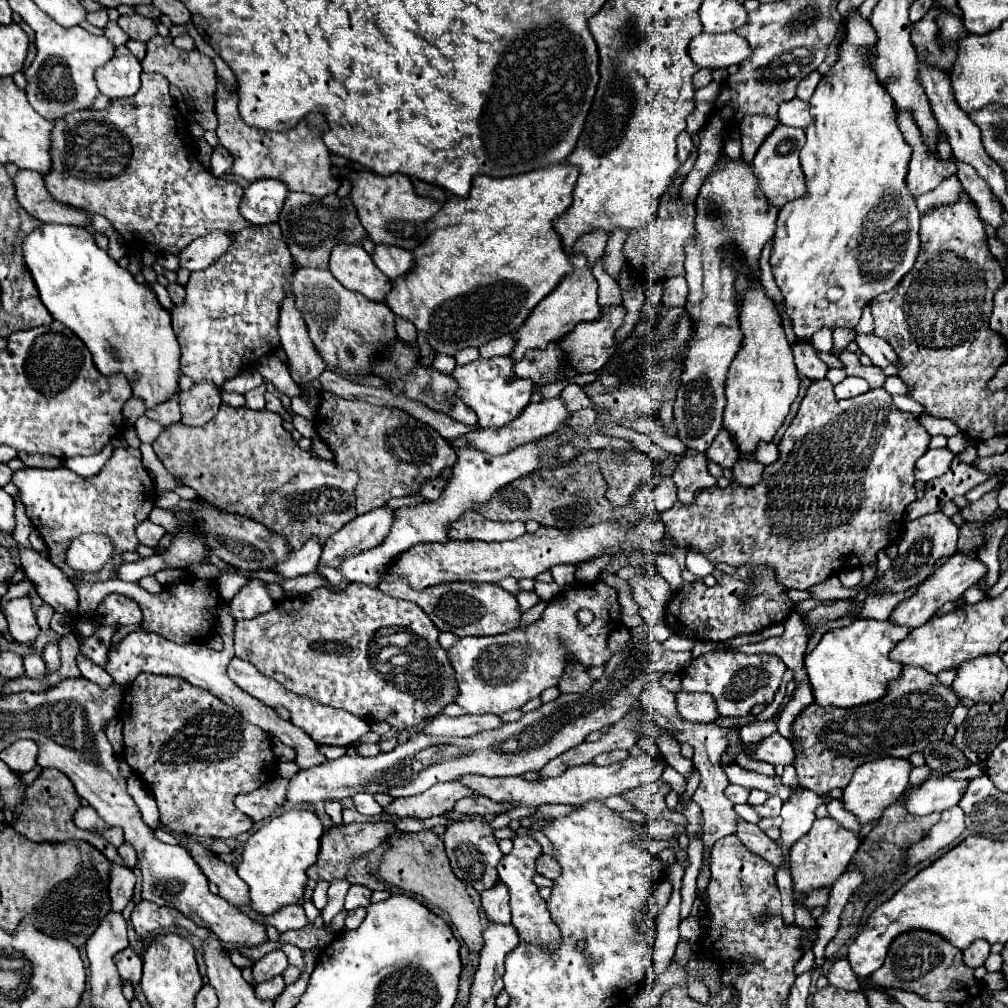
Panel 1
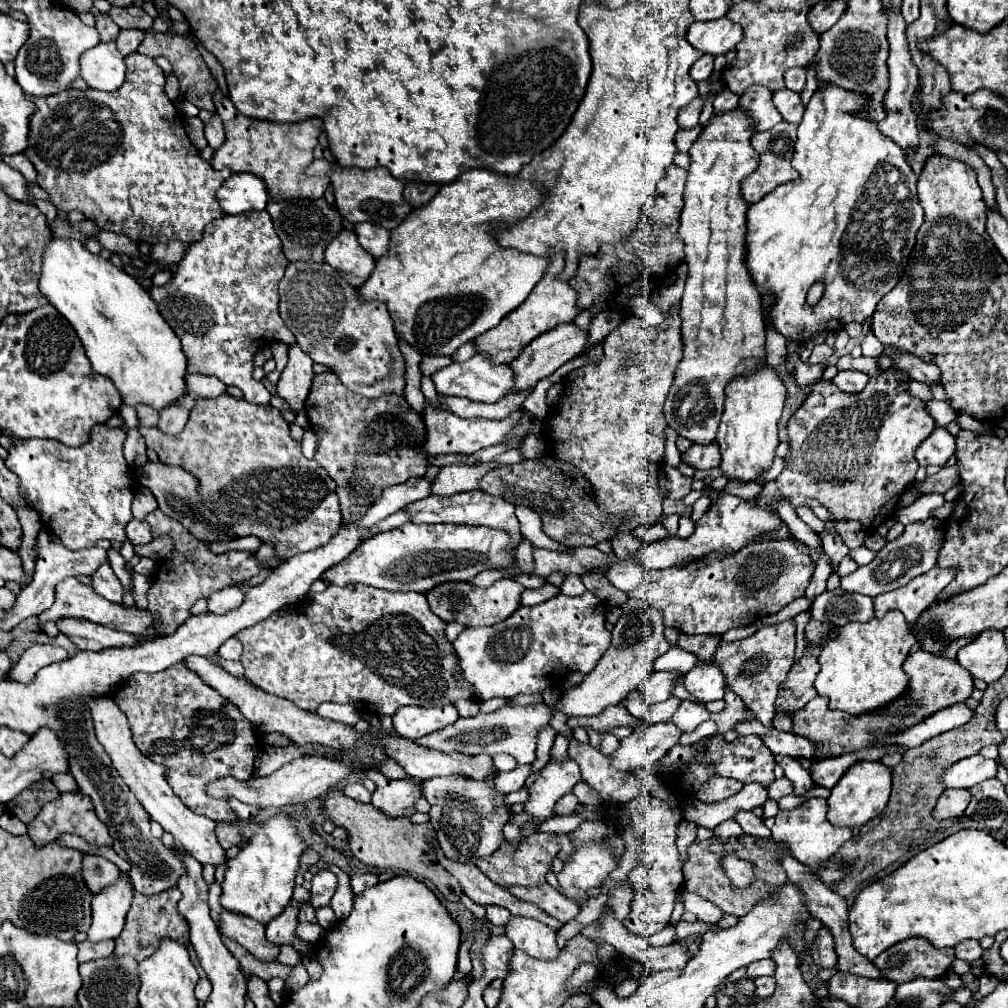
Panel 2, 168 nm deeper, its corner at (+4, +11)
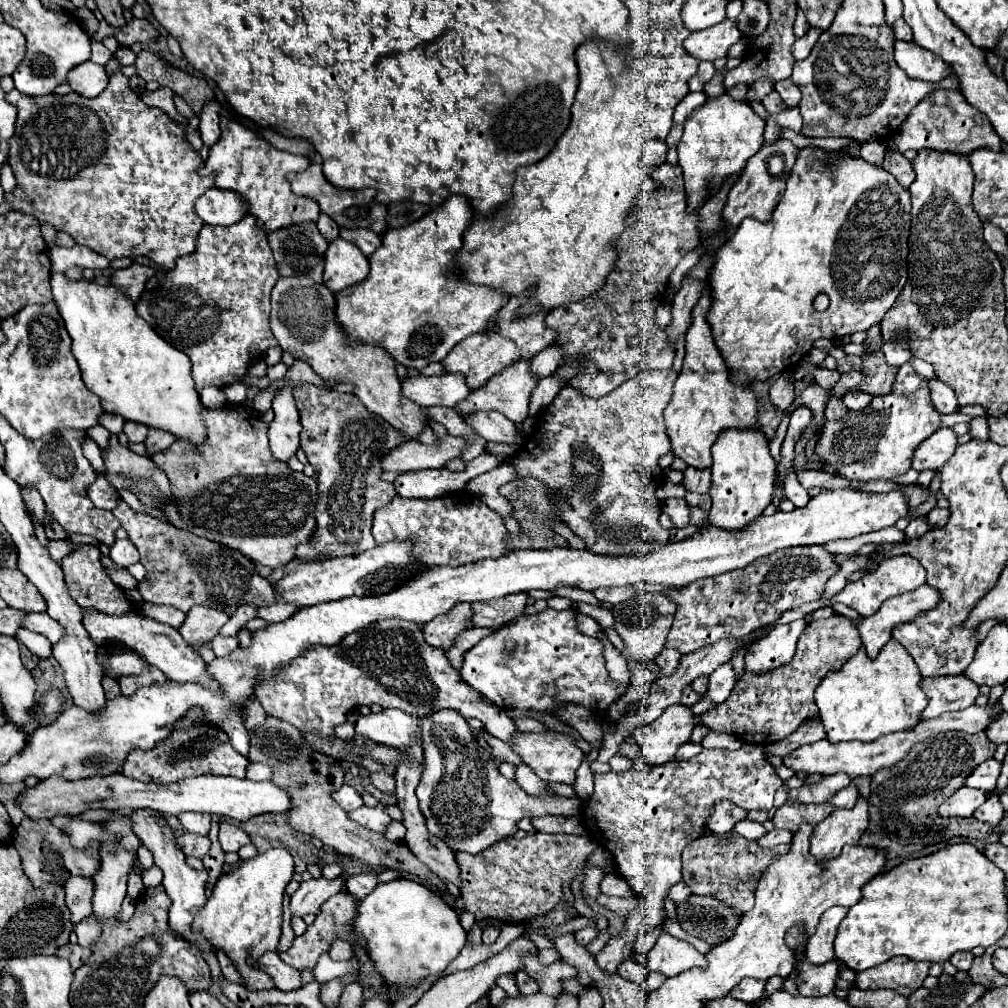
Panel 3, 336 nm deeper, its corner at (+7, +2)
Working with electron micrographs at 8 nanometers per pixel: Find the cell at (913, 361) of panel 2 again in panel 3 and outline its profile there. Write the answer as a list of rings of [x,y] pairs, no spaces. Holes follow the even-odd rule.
[[[930,380],[928,382],[930,392],[932,392],[932,402],[940,414],[954,414],[960,410],[960,404],[952,392],[950,386],[946,386],[942,380]]]

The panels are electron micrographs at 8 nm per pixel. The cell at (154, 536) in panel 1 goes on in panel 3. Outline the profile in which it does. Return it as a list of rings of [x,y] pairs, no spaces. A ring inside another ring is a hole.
[[[116,540],[110,546],[110,558],[120,568],[128,568],[130,564],[136,564],[140,560],[140,556],[138,556],[134,544],[130,544],[130,540]]]

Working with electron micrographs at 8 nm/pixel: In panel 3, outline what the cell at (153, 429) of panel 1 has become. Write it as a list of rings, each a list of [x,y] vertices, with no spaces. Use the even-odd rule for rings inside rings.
[[[102,414],[100,416],[100,424],[110,432],[110,434],[118,434],[122,432],[122,426],[124,426],[124,418],[116,416],[116,414]]]

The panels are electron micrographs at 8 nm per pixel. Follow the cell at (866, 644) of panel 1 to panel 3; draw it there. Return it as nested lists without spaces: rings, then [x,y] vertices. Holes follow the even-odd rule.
[[[890,640],[876,660],[870,660],[866,650],[860,648],[842,670],[830,672],[816,690],[816,704],[820,708],[820,722],[826,730],[826,738],[832,744],[842,740],[874,742],[890,732],[912,730],[928,704],[920,680],[922,676],[916,662],[912,662],[912,656],[908,656],[898,642]]]

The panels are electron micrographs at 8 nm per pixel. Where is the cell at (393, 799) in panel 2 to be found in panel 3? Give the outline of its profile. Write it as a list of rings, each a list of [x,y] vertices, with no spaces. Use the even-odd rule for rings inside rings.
[[[378,804],[374,808],[368,808],[368,806],[362,806],[358,808],[356,812],[348,812],[350,820],[354,820],[356,824],[372,830],[372,832],[384,832],[386,826],[392,822],[392,818],[386,814],[384,810],[384,804]]]

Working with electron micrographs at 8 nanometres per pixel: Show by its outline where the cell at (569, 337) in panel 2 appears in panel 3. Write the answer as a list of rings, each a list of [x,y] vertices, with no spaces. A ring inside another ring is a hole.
[[[520,362],[514,364],[510,368],[506,368],[502,374],[494,376],[484,388],[474,390],[472,396],[468,396],[468,400],[462,400],[460,404],[456,404],[456,412],[458,414],[472,414],[472,412],[502,412],[504,416],[508,416],[508,420],[520,424],[526,416],[528,416],[528,402],[530,402],[530,392],[536,386],[536,378],[530,372],[530,362]]]

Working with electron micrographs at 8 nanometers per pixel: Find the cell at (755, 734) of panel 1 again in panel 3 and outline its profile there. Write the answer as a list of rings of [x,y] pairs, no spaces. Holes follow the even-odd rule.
[[[744,744],[736,752],[702,750],[698,756],[690,760],[670,760],[668,764],[654,766],[650,772],[626,770],[626,772],[608,772],[608,774],[594,776],[594,796],[590,802],[584,804],[584,824],[588,828],[588,836],[592,836],[602,848],[606,848],[614,856],[624,878],[628,878],[630,888],[644,898],[644,908],[632,912],[626,918],[626,932],[620,938],[608,940],[608,944],[596,956],[596,964],[604,972],[614,974],[616,968],[622,964],[622,960],[634,950],[636,938],[642,932],[662,924],[664,896],[668,894],[670,886],[682,880],[680,854],[686,844],[706,834],[706,822],[714,812],[714,804],[720,800],[728,800],[744,810],[772,810],[774,792],[782,784],[784,782],[778,778],[774,768],[766,762],[762,746],[756,744]]]

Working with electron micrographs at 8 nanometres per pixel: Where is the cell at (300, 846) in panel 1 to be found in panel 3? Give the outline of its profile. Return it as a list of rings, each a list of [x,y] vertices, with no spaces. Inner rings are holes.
[[[272,848],[264,854],[258,854],[246,860],[238,870],[224,874],[208,898],[206,906],[200,908],[196,920],[192,922],[192,932],[200,932],[214,950],[226,952],[226,956],[236,966],[246,990],[272,990],[272,978],[248,966],[248,960],[258,960],[264,952],[276,950],[280,940],[282,924],[282,898],[284,888],[292,880],[294,860],[290,852],[282,848]]]

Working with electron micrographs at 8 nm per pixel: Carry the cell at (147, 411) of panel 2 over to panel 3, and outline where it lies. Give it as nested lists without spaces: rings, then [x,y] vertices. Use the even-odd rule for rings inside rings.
[[[126,422],[124,434],[128,436],[128,442],[144,442],[148,436],[148,426],[138,424],[138,422]]]

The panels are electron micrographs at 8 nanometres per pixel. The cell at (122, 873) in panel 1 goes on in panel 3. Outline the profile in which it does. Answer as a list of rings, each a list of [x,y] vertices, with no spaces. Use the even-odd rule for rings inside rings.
[[[72,876],[64,884],[66,906],[72,914],[72,924],[78,924],[86,916],[92,914],[92,878]]]

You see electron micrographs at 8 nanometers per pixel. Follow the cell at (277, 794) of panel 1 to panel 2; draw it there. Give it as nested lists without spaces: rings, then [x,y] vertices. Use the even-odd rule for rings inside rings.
[[[229,797],[229,805],[231,805],[231,809],[233,811],[237,811],[237,815],[239,815],[239,819],[251,819],[251,817],[255,817],[259,811],[261,811],[261,807],[259,805],[247,805],[247,803],[239,803],[235,797]]]

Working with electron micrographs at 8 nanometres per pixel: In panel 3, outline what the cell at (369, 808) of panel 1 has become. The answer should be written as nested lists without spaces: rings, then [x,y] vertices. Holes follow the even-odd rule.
[[[342,784],[342,786],[334,792],[332,798],[334,798],[336,804],[338,804],[340,808],[344,808],[346,812],[356,810],[356,808],[360,808],[360,806],[364,804],[362,798],[360,798],[360,794],[358,794],[352,786],[348,786],[348,784]]]

